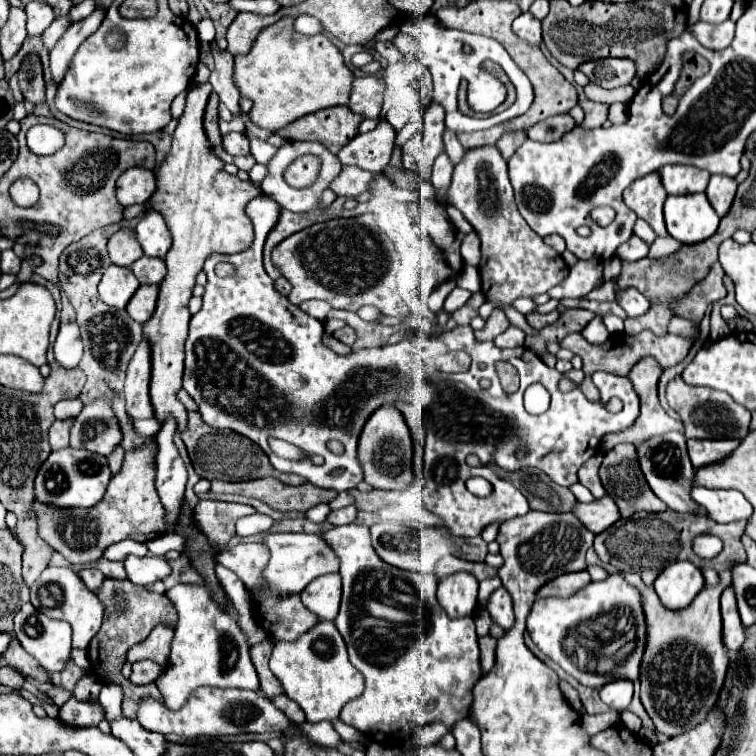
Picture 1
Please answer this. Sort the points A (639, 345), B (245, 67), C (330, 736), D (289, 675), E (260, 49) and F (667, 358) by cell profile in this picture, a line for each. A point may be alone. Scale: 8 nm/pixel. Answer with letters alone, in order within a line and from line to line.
A F
B E
C
D

